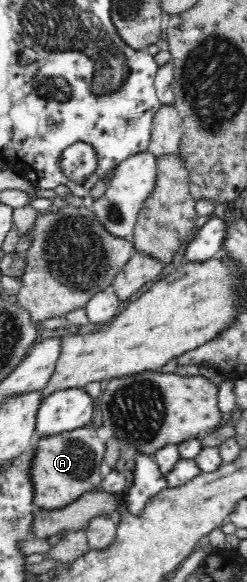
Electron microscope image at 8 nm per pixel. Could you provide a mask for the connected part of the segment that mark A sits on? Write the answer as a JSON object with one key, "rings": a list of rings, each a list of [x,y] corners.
{"rings":[[[81,427],[61,434],[35,439],[32,449],[29,477],[33,483],[33,504],[41,509],[53,510],[75,502],[82,494],[97,490],[103,474],[101,462],[105,456],[105,443],[95,428]]]}

